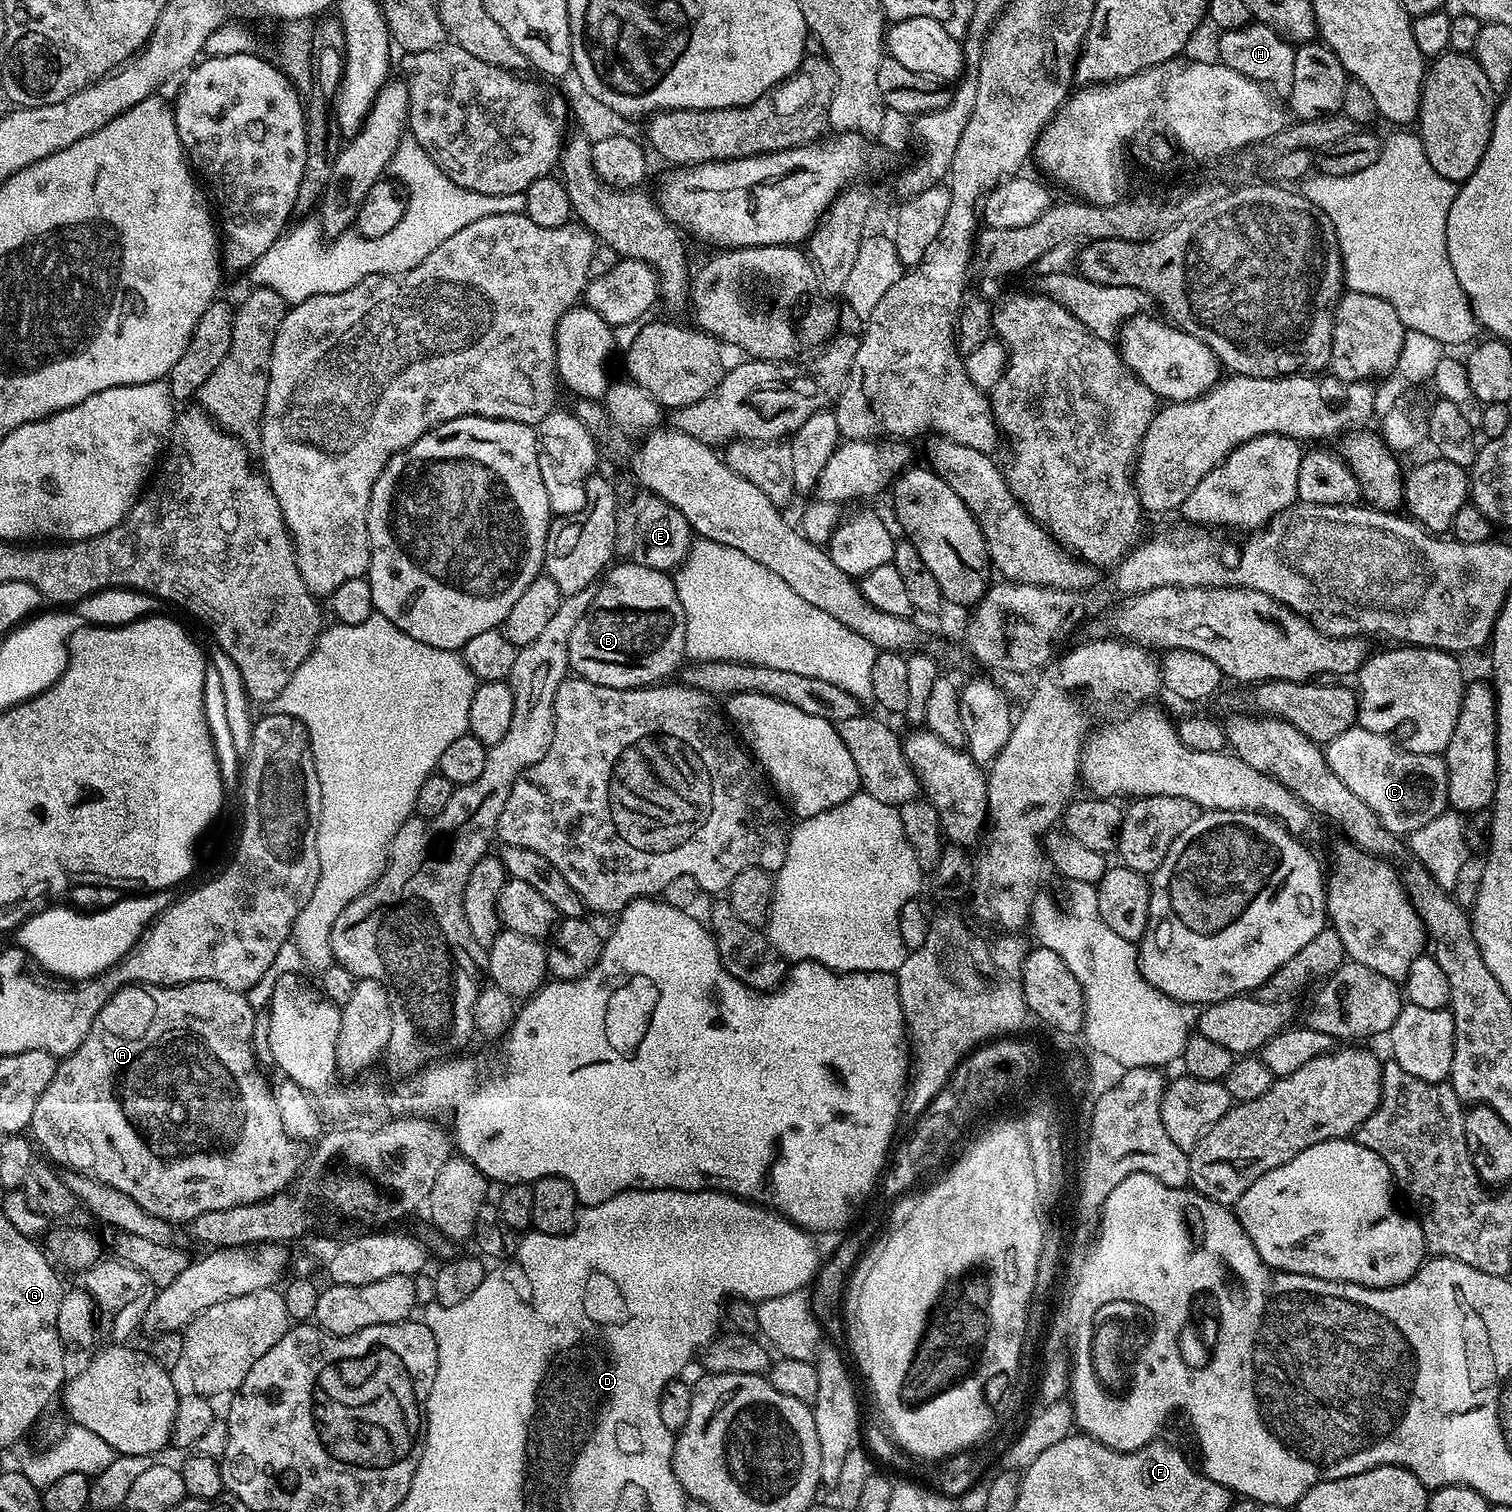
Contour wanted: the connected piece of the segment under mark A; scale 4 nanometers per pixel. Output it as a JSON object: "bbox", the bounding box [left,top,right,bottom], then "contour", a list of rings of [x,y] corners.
{"bbox":[30,980,306,1226],"contour":[[[199,980],[198,982],[190,982],[189,984],[173,984],[171,986],[162,984],[124,985],[123,988],[118,989],[117,992],[110,997],[106,1002],[106,1006],[102,1006],[98,1018],[94,1018],[94,1026],[90,1026],[90,1034],[86,1034],[82,1046],[78,1046],[78,1050],[74,1050],[69,1056],[63,1057],[63,1059],[57,1063],[56,1073],[50,1082],[50,1086],[46,1086],[46,1090],[42,1090],[42,1098],[38,1098],[38,1106],[34,1106],[34,1118],[30,1125],[30,1132],[34,1137],[35,1143],[39,1145],[41,1149],[44,1147],[50,1156],[48,1158],[57,1165],[59,1165],[58,1163],[65,1164],[65,1169],[71,1170],[73,1173],[83,1173],[85,1176],[92,1176],[108,1187],[117,1188],[123,1192],[123,1194],[126,1194],[127,1197],[132,1198],[142,1210],[148,1211],[151,1215],[156,1215],[158,1218],[170,1220],[176,1226],[183,1225],[190,1220],[197,1220],[198,1217],[202,1214],[206,1214],[210,1210],[230,1210],[230,1206],[258,1203],[260,1200],[266,1200],[274,1194],[285,1191],[285,1189],[295,1181],[296,1177],[300,1175],[306,1163],[306,1152],[300,1149],[303,1148],[301,1141],[295,1140],[282,1126],[282,1117],[278,1115],[278,1106],[274,1102],[273,1085],[271,1083],[268,1085],[267,1078],[263,1076],[265,1073],[256,1062],[255,1052],[251,1044],[251,1035],[254,1034],[254,1018],[257,1015],[257,1009],[252,1008],[245,993],[230,990],[218,982]]]}

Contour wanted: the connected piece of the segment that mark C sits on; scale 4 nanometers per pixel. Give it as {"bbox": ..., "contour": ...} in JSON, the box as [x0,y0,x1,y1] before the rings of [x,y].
{"bbox":[1326,726,1449,838],"contour":[[[1353,726],[1327,744],[1326,755],[1330,770],[1342,780],[1343,785],[1374,810],[1374,814],[1387,831],[1404,838],[1409,832],[1422,830],[1426,822],[1434,822],[1434,818],[1441,816],[1449,807],[1448,767],[1444,765],[1443,755],[1431,756],[1410,752],[1403,747],[1395,748],[1390,741],[1388,736]]]}

